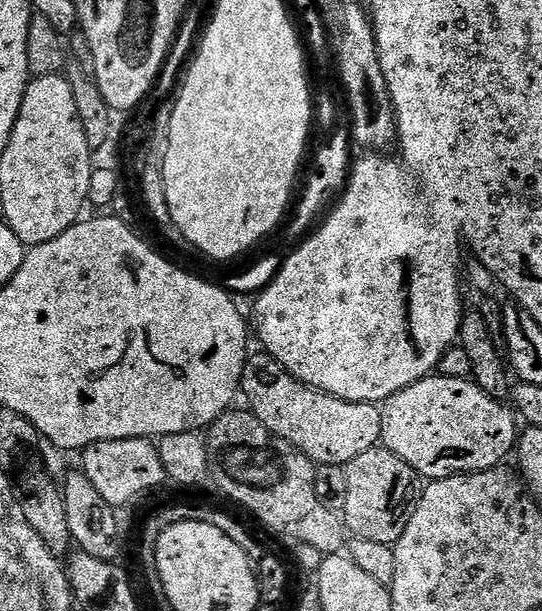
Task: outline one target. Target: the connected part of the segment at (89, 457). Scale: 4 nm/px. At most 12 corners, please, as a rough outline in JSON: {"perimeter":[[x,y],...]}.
{"perimeter":[[147,438],[93,442],[81,471],[113,506],[165,480]]}

